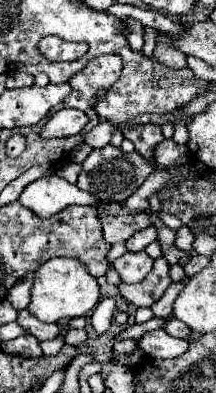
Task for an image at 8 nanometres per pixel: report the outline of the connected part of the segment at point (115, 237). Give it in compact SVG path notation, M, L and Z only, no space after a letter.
M101 203L97 213L103 227L103 239L113 245L117 241L127 241L135 231L151 225L147 213L125 213L123 203Z

